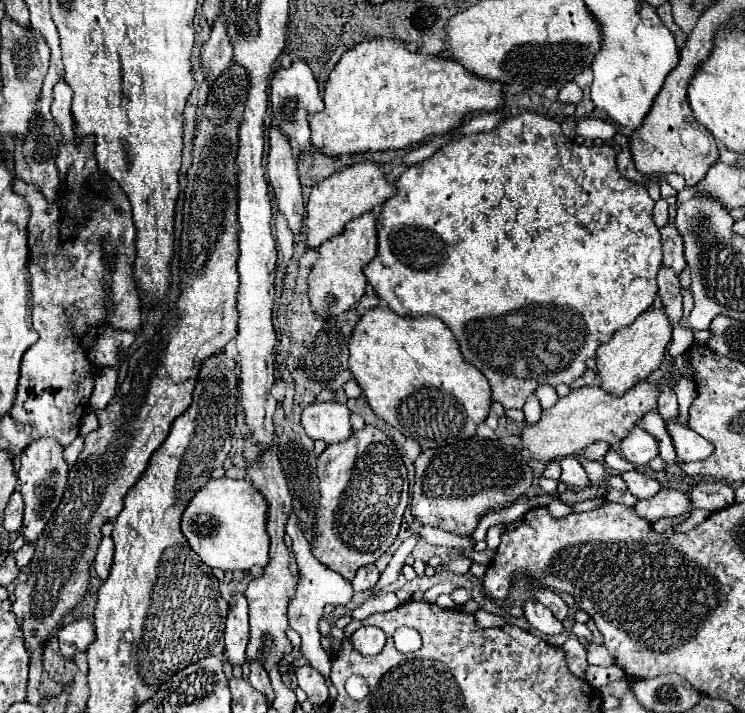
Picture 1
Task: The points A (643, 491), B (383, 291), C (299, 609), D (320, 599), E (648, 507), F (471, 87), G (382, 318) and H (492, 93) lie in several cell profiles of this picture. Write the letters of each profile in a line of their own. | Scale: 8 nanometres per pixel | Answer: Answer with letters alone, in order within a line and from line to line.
A
B
C D
E
F H
G

